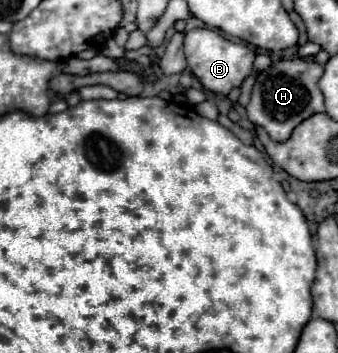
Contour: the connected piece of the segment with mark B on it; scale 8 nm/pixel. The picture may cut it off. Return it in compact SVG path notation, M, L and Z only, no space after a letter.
M191 29L185 33L185 59L191 69L191 73L203 83L205 89L217 91L217 93L229 93L231 89L239 87L245 77L253 71L255 51L245 43L233 43L225 37L221 37L213 29Z

